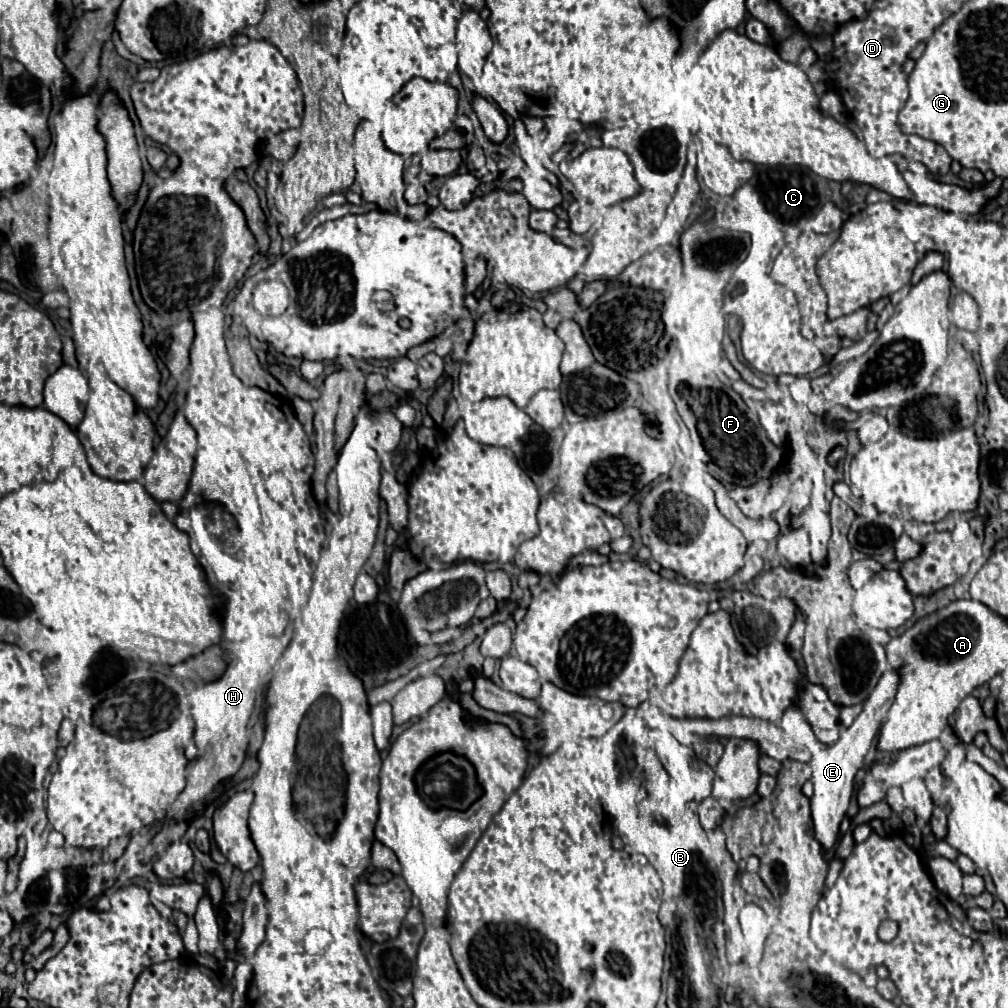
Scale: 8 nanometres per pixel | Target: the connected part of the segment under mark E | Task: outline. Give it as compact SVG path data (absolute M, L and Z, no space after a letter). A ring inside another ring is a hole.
M886 672L878 686L874 688L872 696L864 702L864 710L862 714L854 720L854 724L846 730L842 730L841 725L836 726L836 742L830 742L828 748L820 750L818 754L814 754L810 768L812 768L812 784L814 784L814 794L812 794L812 824L814 824L814 838L820 842L822 852L828 852L840 834L840 824L846 816L848 804L850 804L850 796L852 796L852 788L854 788L854 776L858 772L858 768L864 766L864 758L880 730L882 718L886 716L888 708L892 706L892 700L896 696L896 684L898 684L898 676L896 672Z

